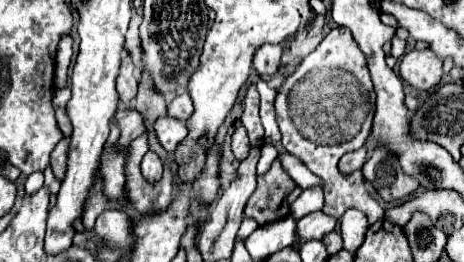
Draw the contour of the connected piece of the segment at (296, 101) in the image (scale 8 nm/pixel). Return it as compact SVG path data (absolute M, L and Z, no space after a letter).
M334 27L284 81L274 103L284 149L302 159L312 173L324 179L322 211L340 219L348 209L356 207L368 215L370 225L384 217L384 209L366 193L362 173L342 175L336 163L344 153L364 145L364 137L368 137L368 129L372 127L374 101L376 95L364 53L348 29Z

